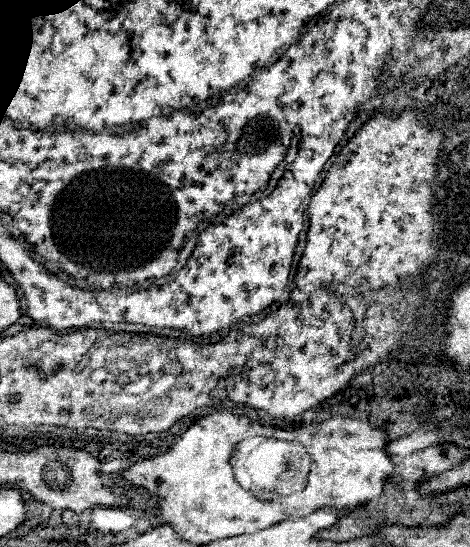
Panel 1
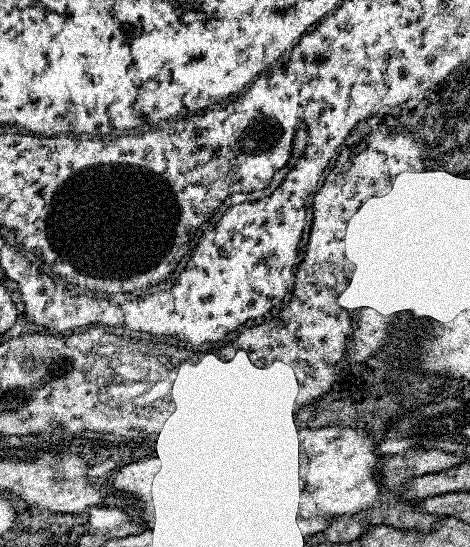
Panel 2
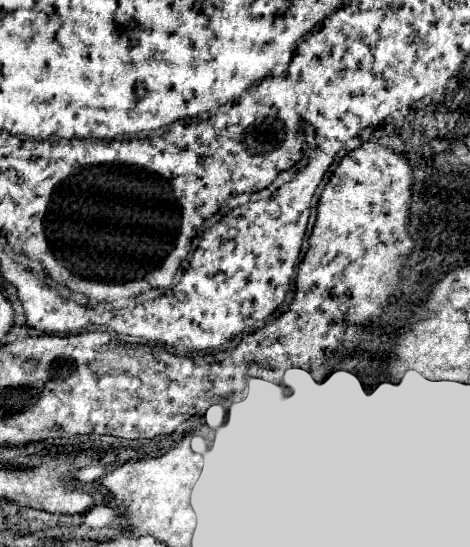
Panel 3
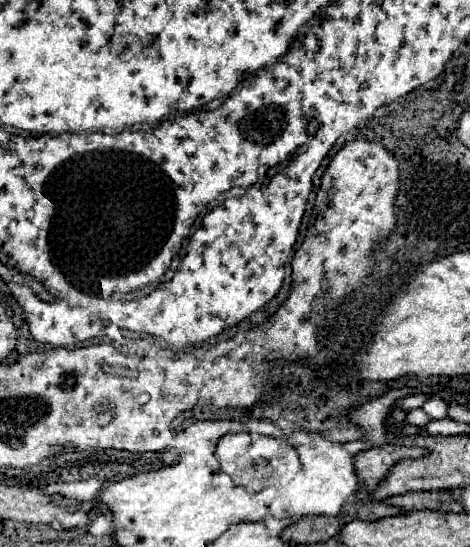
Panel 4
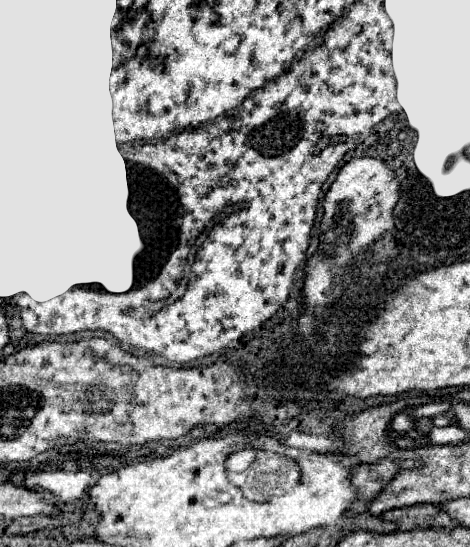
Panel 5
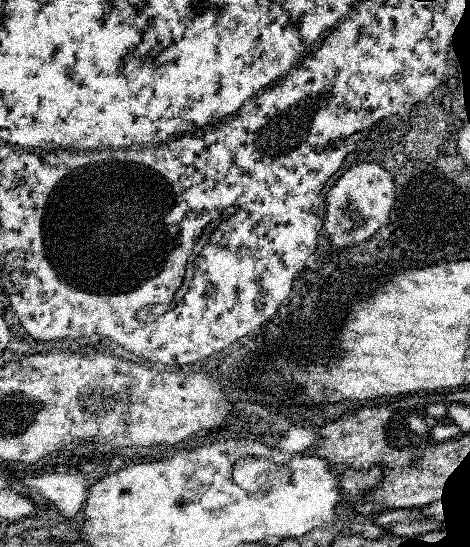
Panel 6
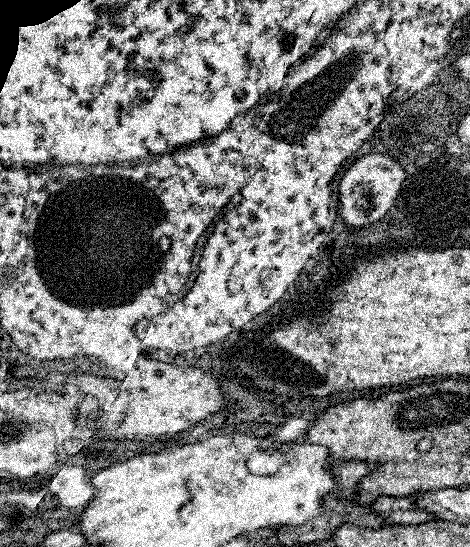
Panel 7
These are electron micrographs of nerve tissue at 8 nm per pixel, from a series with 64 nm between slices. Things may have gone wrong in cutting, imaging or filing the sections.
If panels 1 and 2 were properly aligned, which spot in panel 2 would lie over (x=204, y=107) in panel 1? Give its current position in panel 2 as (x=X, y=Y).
(x=204, y=107)

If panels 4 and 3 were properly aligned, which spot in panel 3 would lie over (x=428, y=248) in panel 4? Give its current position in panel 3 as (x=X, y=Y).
(x=434, y=259)

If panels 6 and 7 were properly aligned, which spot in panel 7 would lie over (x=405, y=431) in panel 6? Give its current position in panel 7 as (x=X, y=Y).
(x=413, y=418)

